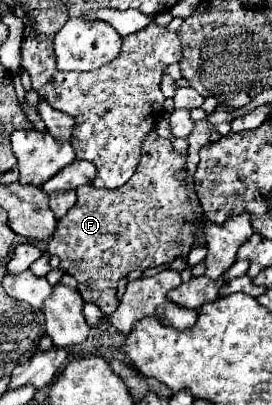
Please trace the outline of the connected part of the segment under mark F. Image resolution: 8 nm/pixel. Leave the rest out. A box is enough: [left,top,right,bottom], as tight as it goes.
[47,130,207,316]

